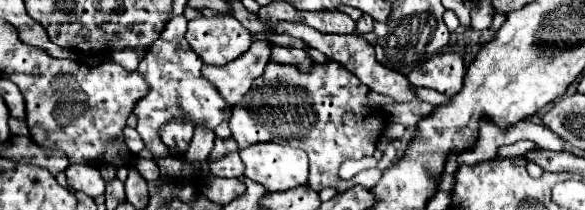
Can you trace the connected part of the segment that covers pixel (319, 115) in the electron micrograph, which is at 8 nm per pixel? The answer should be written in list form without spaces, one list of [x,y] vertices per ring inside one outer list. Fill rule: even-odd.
[[[335,61],[317,65],[309,75],[291,65],[269,63],[259,81],[255,81],[253,89],[255,91],[251,91],[239,105],[231,109],[229,127],[233,131],[233,139],[239,143],[239,149],[275,139],[275,143],[289,143],[291,147],[305,149],[309,155],[309,183],[315,191],[325,187],[347,191],[355,185],[373,189],[377,185],[381,171],[363,171],[349,181],[337,175],[345,159],[363,159],[373,155],[377,139],[383,135],[383,113],[367,103],[365,95],[369,89],[351,71],[343,69]],[[271,105],[275,105],[279,111],[275,111],[275,117],[265,117]]]

